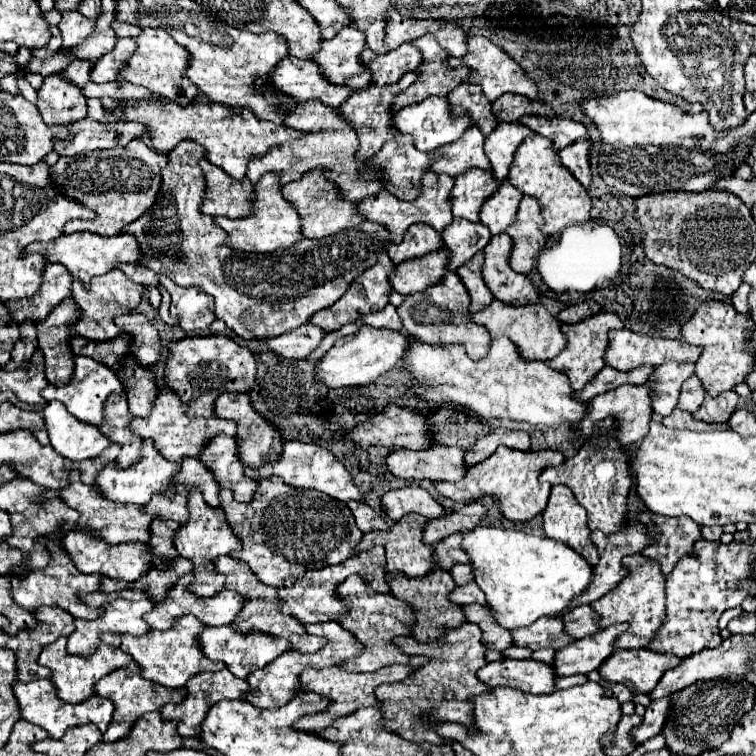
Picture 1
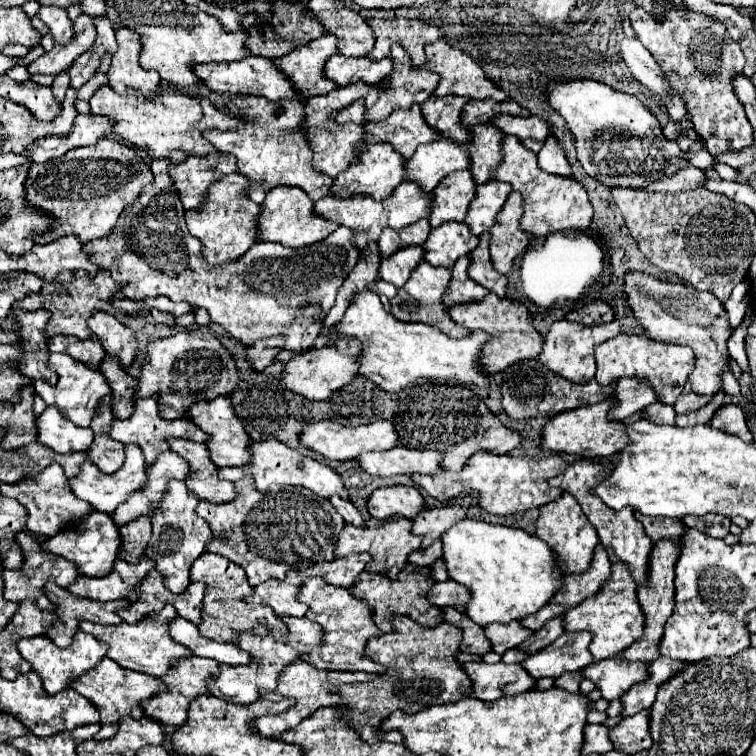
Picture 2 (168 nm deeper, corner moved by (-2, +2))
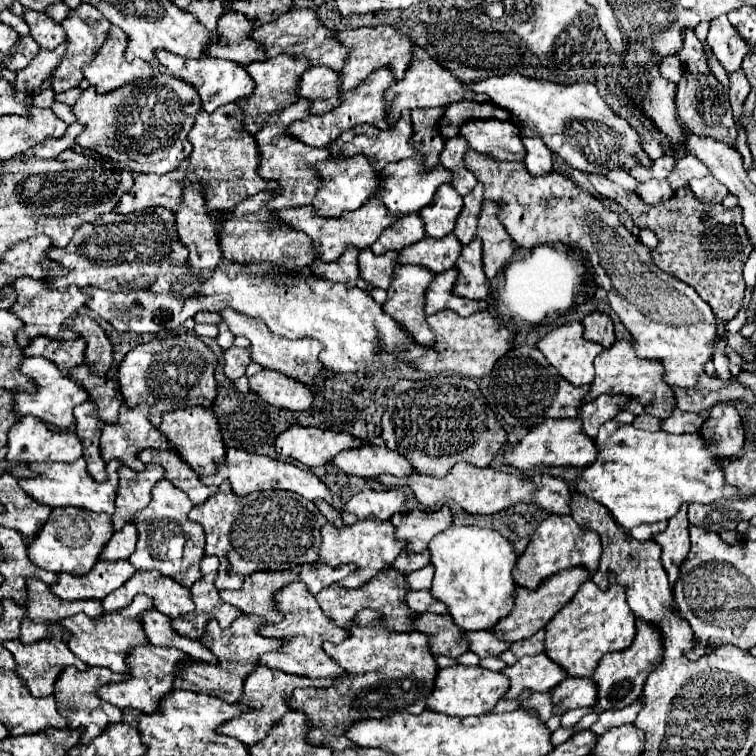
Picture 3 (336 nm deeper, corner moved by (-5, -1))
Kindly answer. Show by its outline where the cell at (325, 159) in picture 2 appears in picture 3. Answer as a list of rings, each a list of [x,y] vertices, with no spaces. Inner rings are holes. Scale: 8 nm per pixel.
[[[300,100],[300,102],[280,110],[280,114],[270,114],[262,122],[260,130],[254,134],[258,150],[260,150],[260,170],[258,170],[258,174],[262,174],[262,178],[266,178],[266,180],[280,182],[280,190],[276,192],[276,196],[270,202],[266,202],[266,206],[270,206],[272,210],[286,208],[286,206],[308,206],[314,200],[314,194],[320,186],[320,178],[312,170],[312,164],[318,162],[318,160],[328,160],[330,150],[306,146],[306,144],[298,142],[296,138],[284,134],[284,130],[286,130],[284,126],[292,124],[294,120],[308,118],[308,108],[310,108],[310,102]]]

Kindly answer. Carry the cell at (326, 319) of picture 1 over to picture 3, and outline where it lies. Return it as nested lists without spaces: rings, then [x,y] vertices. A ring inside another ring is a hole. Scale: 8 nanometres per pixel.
[[[348,248],[344,254],[330,264],[324,264],[322,260],[314,260],[310,266],[320,278],[332,280],[332,282],[342,282],[348,288],[356,286],[358,280],[358,248]]]

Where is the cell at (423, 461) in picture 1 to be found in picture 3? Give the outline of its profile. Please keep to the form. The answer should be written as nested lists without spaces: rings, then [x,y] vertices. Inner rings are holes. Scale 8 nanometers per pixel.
[[[382,442],[344,450],[332,458],[332,464],[342,472],[360,478],[372,478],[380,474],[406,476],[414,472],[404,456],[388,450]]]

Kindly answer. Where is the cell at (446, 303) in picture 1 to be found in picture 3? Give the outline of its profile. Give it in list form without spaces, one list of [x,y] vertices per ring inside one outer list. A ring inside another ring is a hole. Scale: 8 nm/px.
[[[398,264],[392,274],[392,286],[388,288],[388,300],[382,304],[382,310],[400,322],[418,346],[430,346],[434,340],[424,314],[424,292],[432,278],[432,272],[420,266]]]

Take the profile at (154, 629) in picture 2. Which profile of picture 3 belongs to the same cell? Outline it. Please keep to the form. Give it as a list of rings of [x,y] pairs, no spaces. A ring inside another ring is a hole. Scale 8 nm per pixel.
[[[136,594],[136,598],[132,600],[130,606],[126,606],[124,610],[116,610],[116,614],[108,614],[104,612],[100,618],[88,618],[86,614],[76,614],[76,616],[68,616],[60,620],[60,626],[68,632],[68,648],[80,658],[84,660],[88,666],[106,666],[112,672],[118,674],[126,674],[126,650],[132,646],[140,646],[140,644],[148,644],[144,632],[142,632],[142,624],[140,624],[140,614],[148,608],[152,608],[152,600],[144,594]]]

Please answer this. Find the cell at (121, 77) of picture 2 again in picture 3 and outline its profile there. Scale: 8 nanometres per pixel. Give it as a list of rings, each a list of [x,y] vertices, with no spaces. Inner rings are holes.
[[[110,26],[104,46],[96,52],[96,58],[84,66],[84,78],[96,88],[98,94],[112,92],[128,82],[146,80],[152,76],[152,68],[146,62],[126,62],[124,50],[128,46],[126,34],[118,26]]]

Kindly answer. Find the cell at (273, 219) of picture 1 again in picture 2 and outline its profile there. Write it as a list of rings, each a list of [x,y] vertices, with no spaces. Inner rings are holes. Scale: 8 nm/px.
[[[239,173],[227,175],[211,185],[209,197],[201,211],[185,211],[187,229],[191,231],[191,235],[201,239],[203,257],[211,265],[233,261],[257,243],[257,215],[261,215],[261,205],[249,199],[247,195],[249,187],[251,183],[243,175]]]

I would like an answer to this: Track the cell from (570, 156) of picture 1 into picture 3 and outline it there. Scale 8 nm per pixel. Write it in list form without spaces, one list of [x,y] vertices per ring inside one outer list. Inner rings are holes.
[[[526,136],[524,148],[526,148],[524,164],[532,176],[542,176],[552,172],[552,152],[544,146],[544,142],[538,136],[530,136],[530,138]]]

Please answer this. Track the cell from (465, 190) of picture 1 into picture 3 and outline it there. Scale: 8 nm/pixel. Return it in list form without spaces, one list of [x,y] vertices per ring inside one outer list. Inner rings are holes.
[[[442,184],[432,202],[420,210],[420,218],[424,222],[426,236],[430,238],[444,238],[454,230],[456,218],[462,210],[462,196],[448,184]]]

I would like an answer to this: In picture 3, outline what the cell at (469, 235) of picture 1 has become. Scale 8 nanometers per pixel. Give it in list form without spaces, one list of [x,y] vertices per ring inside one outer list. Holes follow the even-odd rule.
[[[448,234],[438,240],[424,238],[404,248],[400,252],[398,264],[416,264],[428,268],[432,274],[440,274],[448,268],[454,268],[460,252],[462,252],[462,244],[454,234]]]

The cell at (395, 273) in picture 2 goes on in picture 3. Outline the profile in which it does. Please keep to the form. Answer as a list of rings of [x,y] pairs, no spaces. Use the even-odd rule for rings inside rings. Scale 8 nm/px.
[[[370,248],[360,250],[358,254],[358,266],[360,266],[360,278],[376,288],[388,288],[392,278],[392,268],[396,266],[398,252],[384,252],[376,256]]]

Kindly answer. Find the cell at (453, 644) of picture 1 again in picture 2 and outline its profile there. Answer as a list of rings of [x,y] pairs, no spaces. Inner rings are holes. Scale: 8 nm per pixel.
[[[397,617],[393,621],[395,631],[369,639],[365,647],[365,655],[373,661],[385,663],[389,669],[379,675],[373,683],[359,685],[341,685],[335,691],[341,693],[341,707],[351,709],[353,727],[361,733],[361,739],[367,743],[375,741],[395,741],[403,743],[399,731],[381,731],[381,723],[393,713],[417,713],[425,705],[441,705],[447,701],[457,701],[467,691],[471,691],[471,679],[465,675],[465,669],[457,661],[459,645],[461,645],[461,629],[451,623],[441,623],[433,629],[413,623],[413,619]]]

